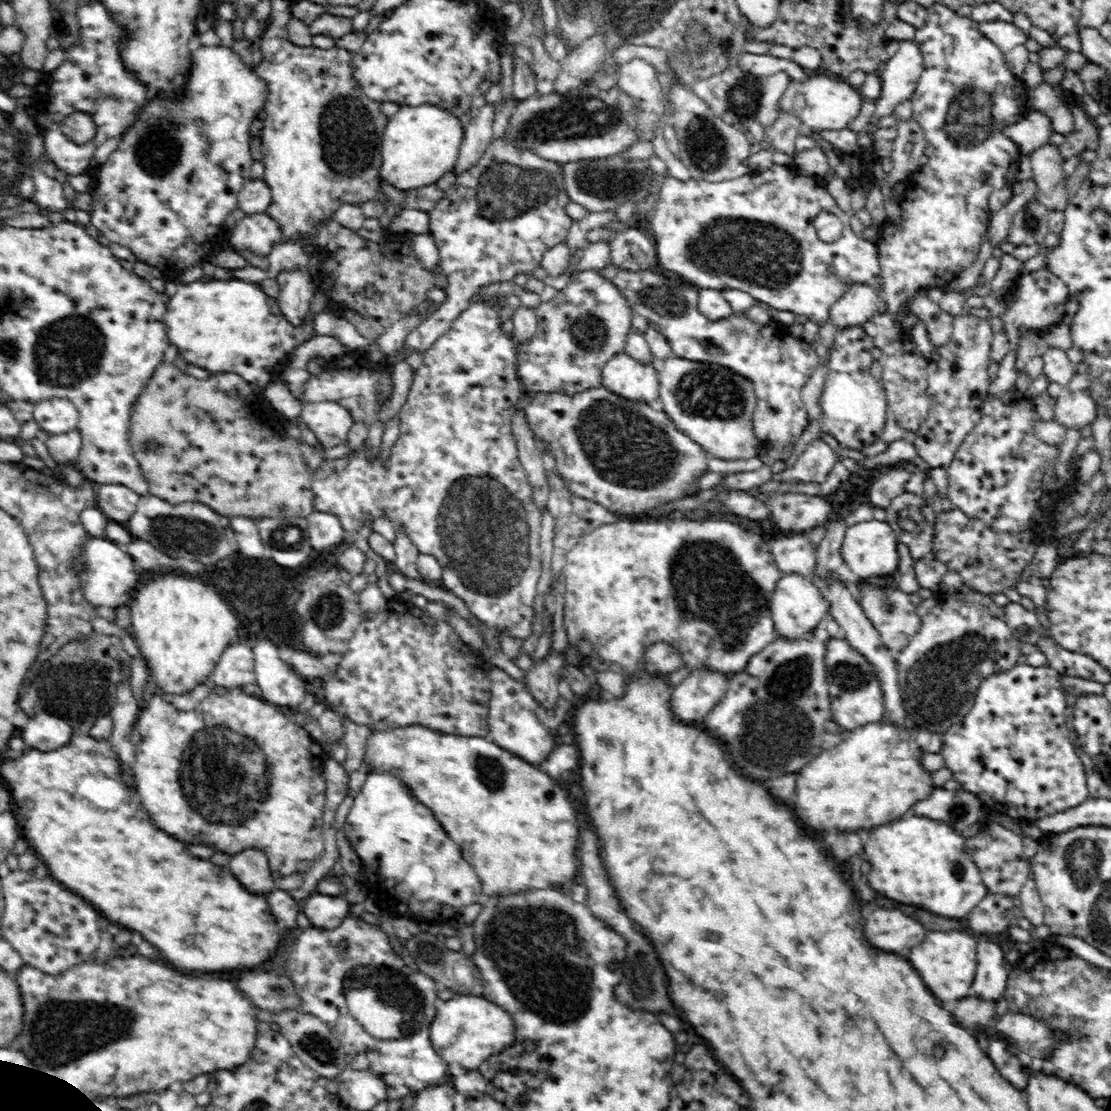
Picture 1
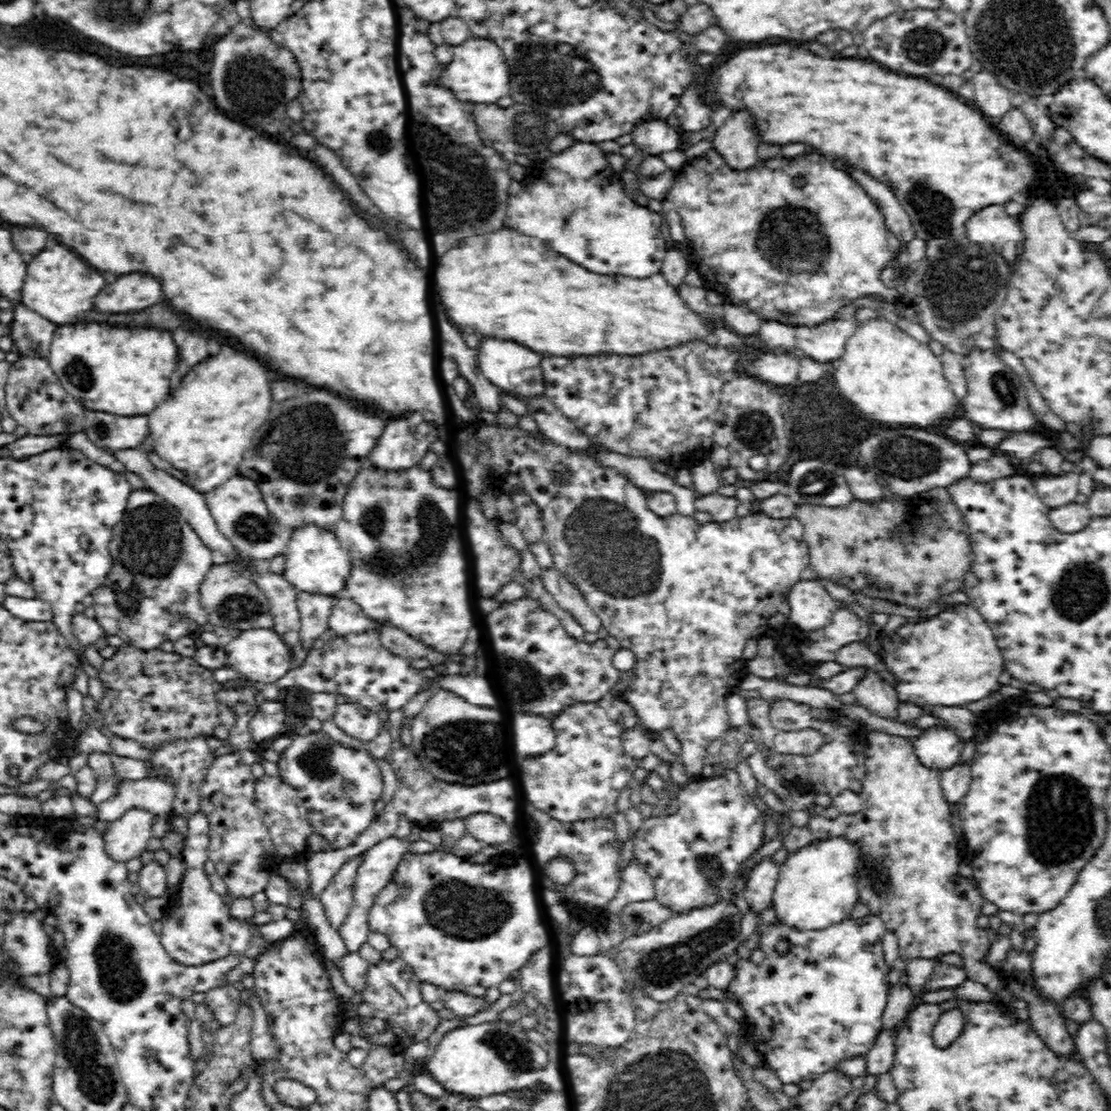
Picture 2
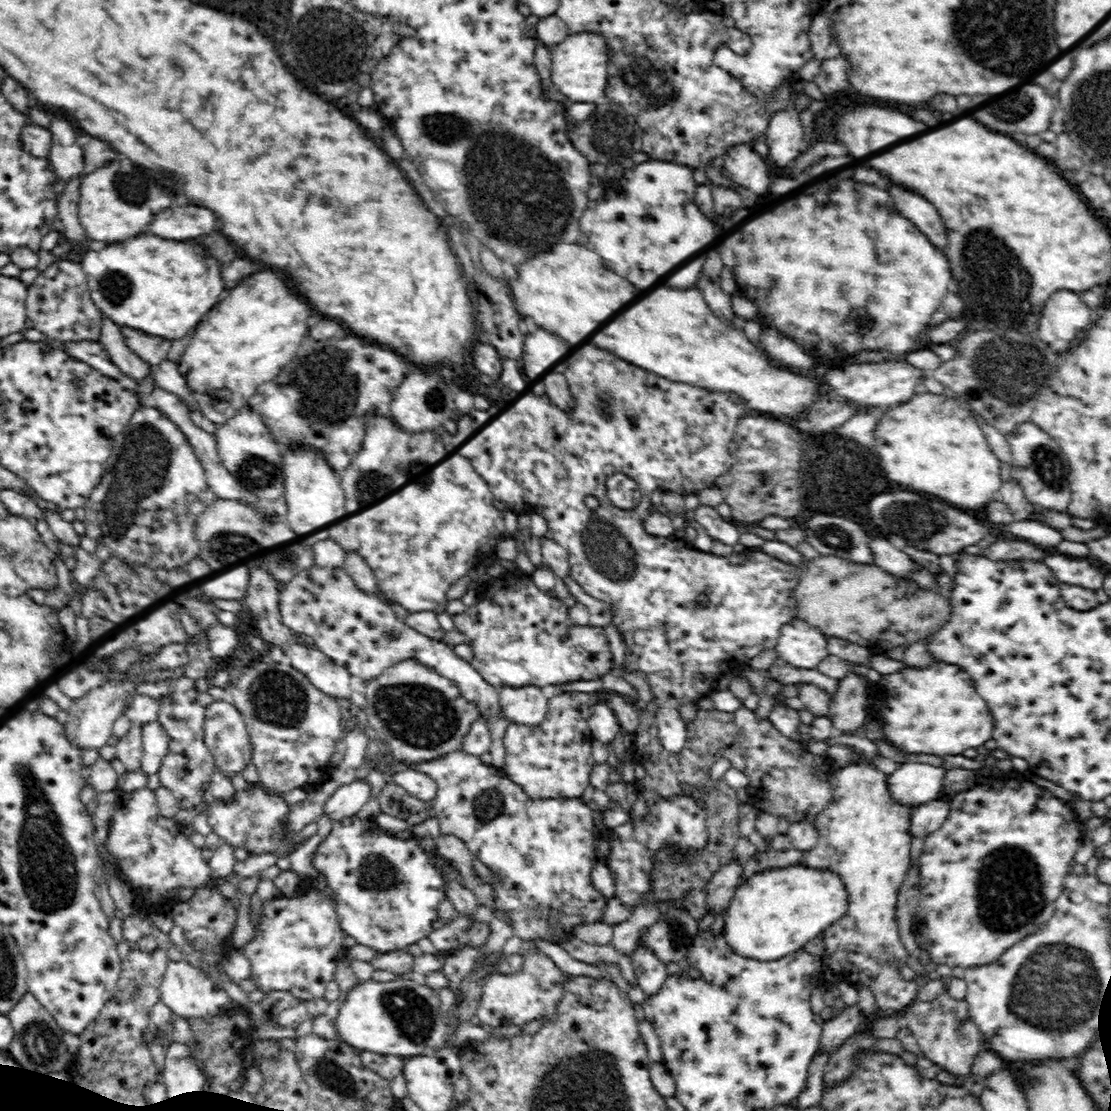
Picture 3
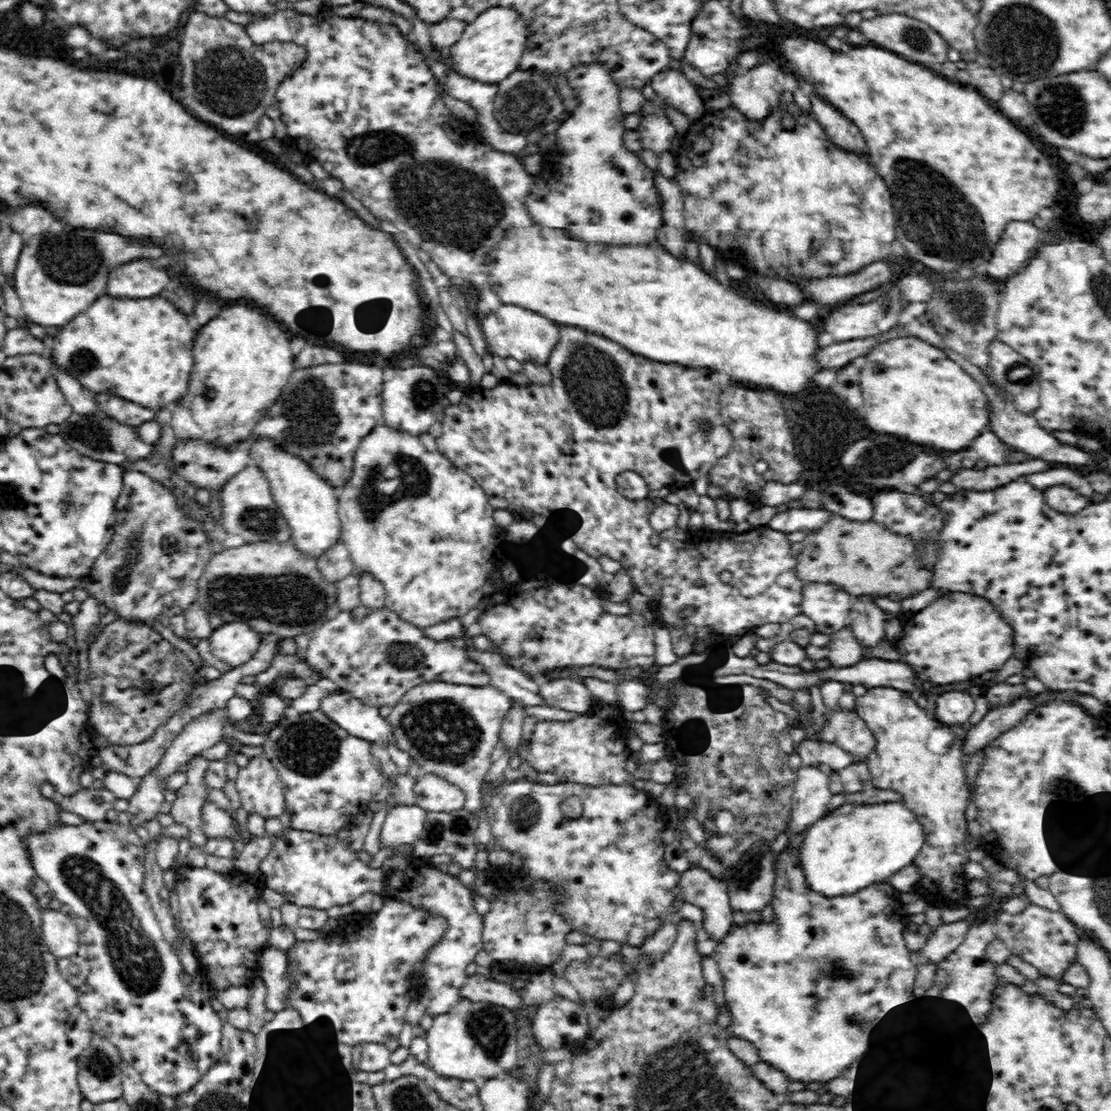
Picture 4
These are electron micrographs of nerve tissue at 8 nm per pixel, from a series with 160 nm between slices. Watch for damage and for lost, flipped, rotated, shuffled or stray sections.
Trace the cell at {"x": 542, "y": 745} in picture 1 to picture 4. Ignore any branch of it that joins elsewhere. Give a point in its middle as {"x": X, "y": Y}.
{"x": 516, "y": 333}

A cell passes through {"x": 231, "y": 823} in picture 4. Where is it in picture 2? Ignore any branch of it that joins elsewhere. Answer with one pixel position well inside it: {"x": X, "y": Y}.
{"x": 201, "y": 931}

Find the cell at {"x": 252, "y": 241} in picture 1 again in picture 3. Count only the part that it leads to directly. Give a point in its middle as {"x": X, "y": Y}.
{"x": 913, "y": 783}

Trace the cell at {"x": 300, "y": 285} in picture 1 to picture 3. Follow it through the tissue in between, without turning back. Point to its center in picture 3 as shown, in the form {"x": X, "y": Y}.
{"x": 849, "y": 710}

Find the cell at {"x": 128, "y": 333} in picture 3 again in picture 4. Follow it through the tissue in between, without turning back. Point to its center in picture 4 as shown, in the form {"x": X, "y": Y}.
{"x": 128, "y": 412}

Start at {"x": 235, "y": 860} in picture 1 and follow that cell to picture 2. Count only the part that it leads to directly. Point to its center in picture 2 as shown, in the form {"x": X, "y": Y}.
{"x": 736, "y": 141}

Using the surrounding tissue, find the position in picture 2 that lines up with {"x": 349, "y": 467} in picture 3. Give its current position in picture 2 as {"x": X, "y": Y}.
{"x": 341, "y": 505}

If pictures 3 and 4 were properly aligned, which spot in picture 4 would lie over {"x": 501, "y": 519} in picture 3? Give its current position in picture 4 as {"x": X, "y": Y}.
{"x": 516, "y": 535}

